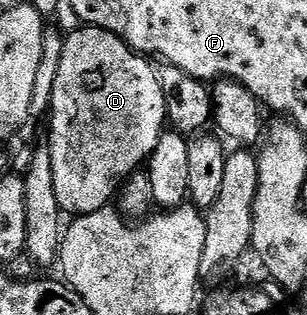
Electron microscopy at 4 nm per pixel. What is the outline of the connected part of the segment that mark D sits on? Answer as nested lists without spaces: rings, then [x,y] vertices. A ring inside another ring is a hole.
[[[104,29],[100,33],[87,33],[87,41],[75,41],[74,46],[77,45],[95,47],[95,53],[79,53],[79,57],[95,57],[95,65],[87,61],[87,69],[83,69],[87,77],[83,77],[83,81],[79,81],[79,65],[75,65],[67,89],[63,89],[63,73],[57,71],[59,89],[53,89],[49,110],[53,188],[60,209],[67,215],[95,213],[98,209],[108,208],[120,186],[151,156],[168,124],[166,95],[162,93],[157,72],[153,67],[151,69],[152,62],[146,56],[136,53],[126,41]]]

